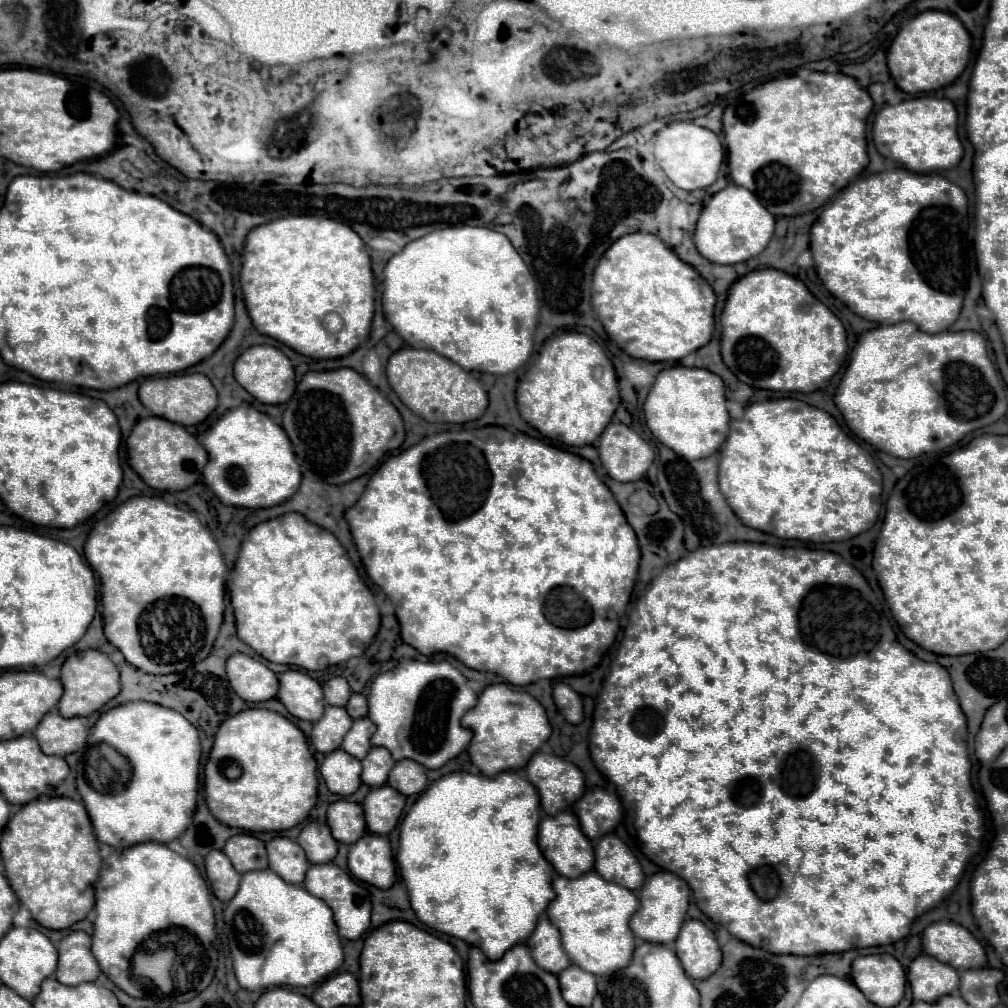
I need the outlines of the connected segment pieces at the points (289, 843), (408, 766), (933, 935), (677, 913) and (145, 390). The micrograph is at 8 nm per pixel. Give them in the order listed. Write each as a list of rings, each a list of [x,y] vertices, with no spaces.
[[[283,836],[273,838],[271,842],[267,842],[267,856],[269,856],[269,868],[283,880],[287,880],[289,884],[303,882],[309,862],[305,858],[303,848],[299,848],[295,840]]]
[[[401,760],[391,770],[391,776],[389,776],[387,784],[391,788],[395,788],[397,792],[401,792],[403,796],[419,794],[427,786],[425,768],[421,764],[415,764],[415,760]]]
[[[938,921],[923,930],[923,948],[929,956],[951,964],[955,970],[985,966],[985,950],[975,936],[952,921]]]
[[[657,872],[647,878],[643,888],[639,890],[639,910],[633,916],[633,934],[639,940],[655,942],[655,944],[671,944],[675,942],[675,936],[679,934],[679,928],[685,920],[687,906],[689,906],[691,888],[687,888],[687,882],[673,872]]]
[[[175,374],[147,378],[139,386],[139,400],[151,414],[183,426],[203,422],[217,408],[217,392],[205,374]]]

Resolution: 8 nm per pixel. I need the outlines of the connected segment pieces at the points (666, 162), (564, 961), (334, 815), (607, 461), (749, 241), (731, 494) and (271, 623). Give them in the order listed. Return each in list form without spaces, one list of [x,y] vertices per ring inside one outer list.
[[[673,122],[667,124],[655,138],[655,158],[667,178],[683,190],[707,188],[717,180],[719,166],[723,162],[723,146],[707,128],[695,126],[693,122]]]
[[[541,918],[537,922],[535,932],[529,936],[529,940],[525,944],[529,946],[533,960],[551,974],[559,974],[563,968],[567,968],[571,964],[569,956],[565,954],[565,950],[561,946],[559,930],[547,918]]]
[[[349,800],[333,802],[327,810],[327,824],[337,842],[353,844],[355,840],[359,840],[359,836],[365,834],[365,818],[361,804]]]
[[[611,422],[597,444],[601,464],[617,482],[641,480],[653,462],[653,450],[629,426]]]
[[[729,184],[721,192],[713,194],[707,206],[703,208],[697,228],[695,228],[695,246],[699,254],[715,264],[737,264],[757,256],[769,244],[775,228],[775,218],[759,204],[759,200],[741,186]]]
[[[781,398],[781,400],[765,400],[765,402],[755,402],[751,406],[745,408],[745,414],[737,420],[733,420],[733,428],[729,430],[727,440],[721,446],[719,452],[719,490],[725,494],[727,504],[731,506],[731,510],[737,514],[737,518],[743,520],[745,526],[779,536],[779,538],[797,538],[797,540],[809,540],[809,542],[841,542],[841,540],[849,540],[865,530],[869,530],[879,514],[879,504],[881,504],[881,472],[875,466],[875,460],[871,458],[871,454],[861,448],[853,438],[849,438],[841,426],[837,424],[837,420],[825,412],[819,410],[815,406],[809,406],[801,400],[795,398]]]
[[[289,512],[289,514],[277,516],[273,520],[261,522],[245,536],[245,540],[241,544],[241,550],[239,550],[239,556],[237,556],[237,562],[235,562],[235,568],[233,568],[231,606],[233,606],[233,612],[235,612],[235,626],[237,626],[239,640],[243,640],[247,646],[251,646],[257,654],[261,654],[269,662],[293,664],[293,666],[299,666],[299,668],[305,668],[305,670],[323,670],[323,668],[327,668],[331,664],[345,663],[349,658],[361,656],[365,652],[365,648],[369,646],[369,642],[373,640],[373,636],[377,634],[379,620],[381,620],[379,608],[377,608],[377,604],[373,600],[373,594],[369,592],[369,588],[359,578],[357,570],[353,568],[353,564],[351,564],[347,552],[343,550],[343,546],[339,544],[339,540],[329,530],[309,522],[303,514],[297,514],[297,512]]]

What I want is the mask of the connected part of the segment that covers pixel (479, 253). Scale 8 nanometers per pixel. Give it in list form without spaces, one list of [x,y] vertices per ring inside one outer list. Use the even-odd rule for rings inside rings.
[[[449,226],[409,242],[383,268],[383,312],[413,348],[429,348],[465,370],[509,374],[527,362],[539,314],[535,280],[507,236],[479,226]]]

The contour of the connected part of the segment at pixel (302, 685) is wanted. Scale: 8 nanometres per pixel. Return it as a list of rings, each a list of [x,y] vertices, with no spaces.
[[[287,670],[279,676],[279,696],[291,716],[301,720],[319,720],[325,708],[325,698],[319,682],[305,672]]]

